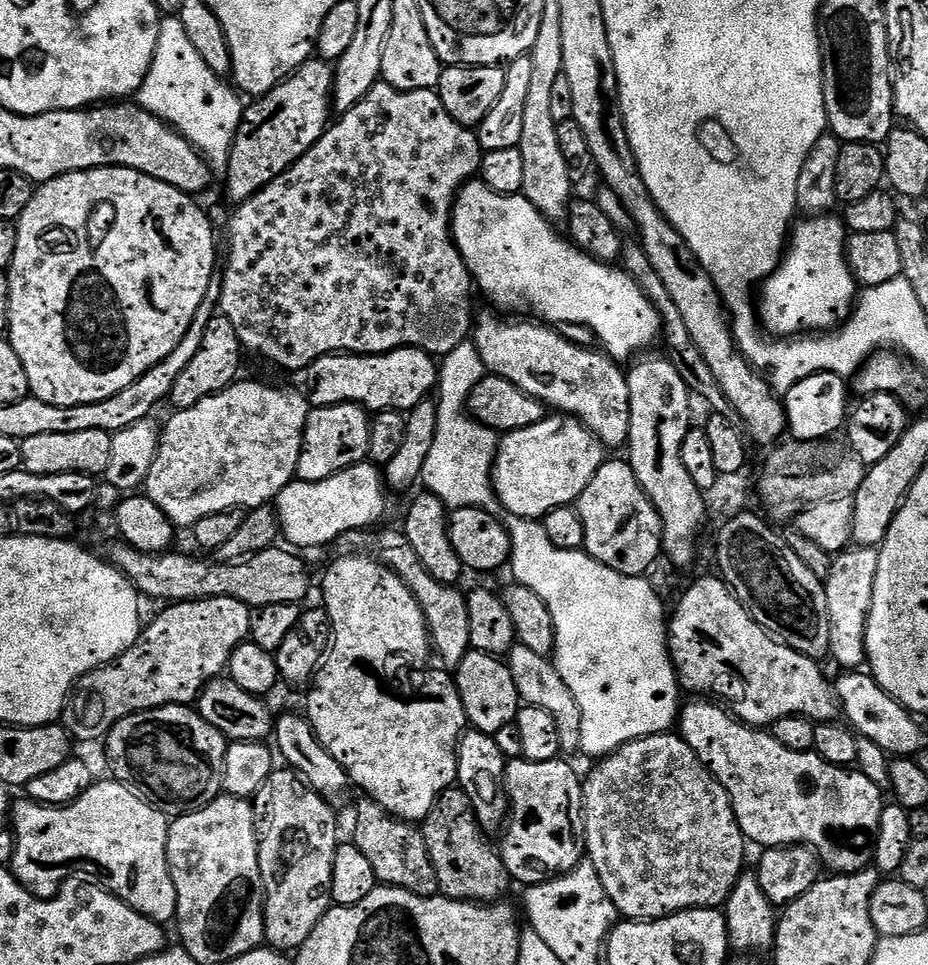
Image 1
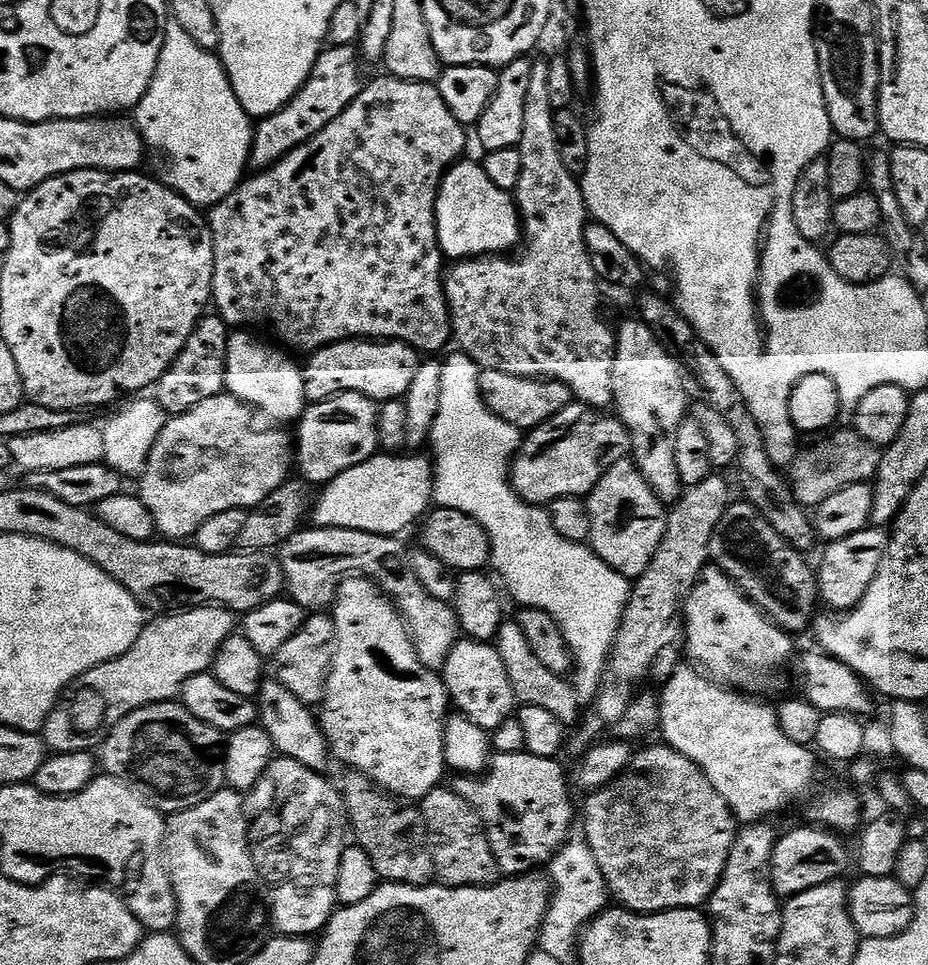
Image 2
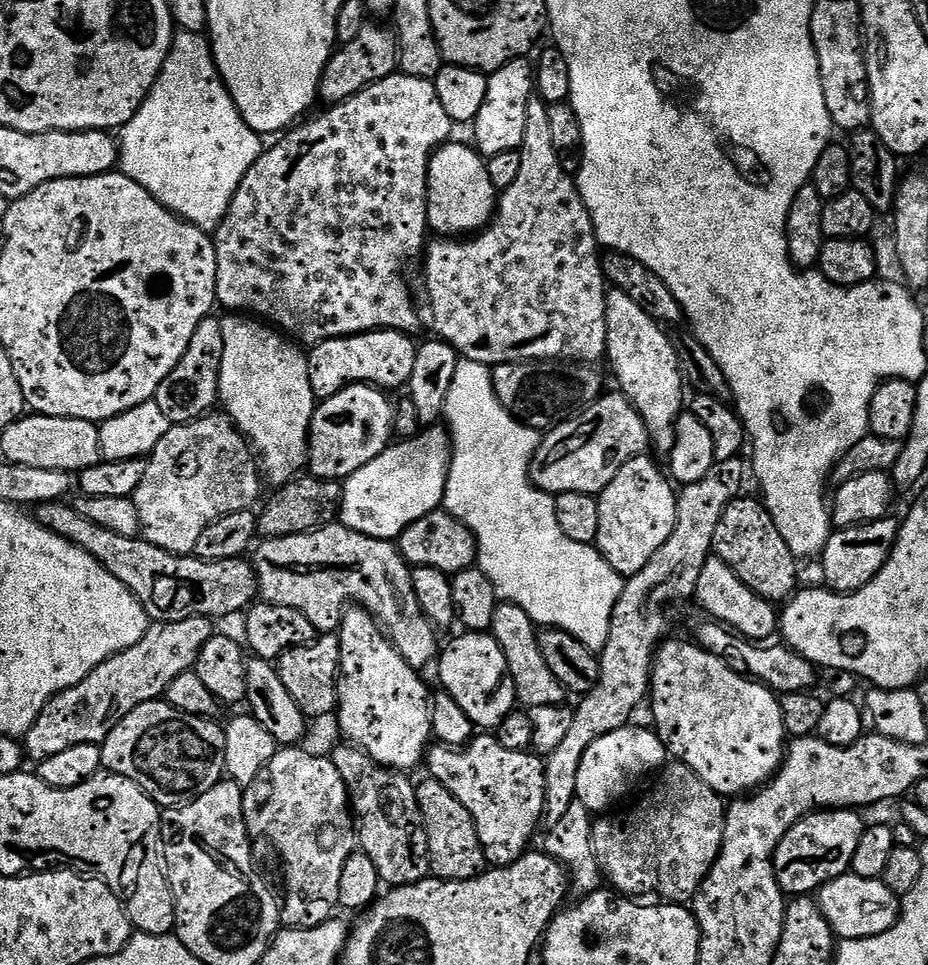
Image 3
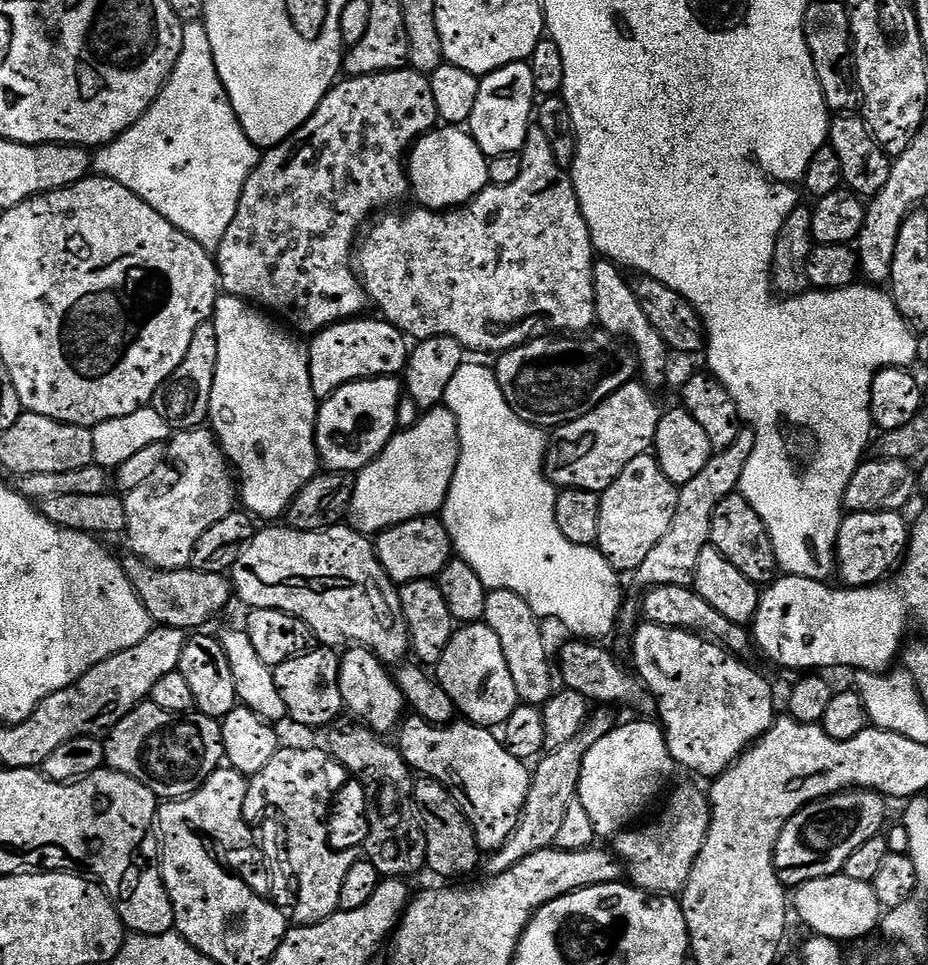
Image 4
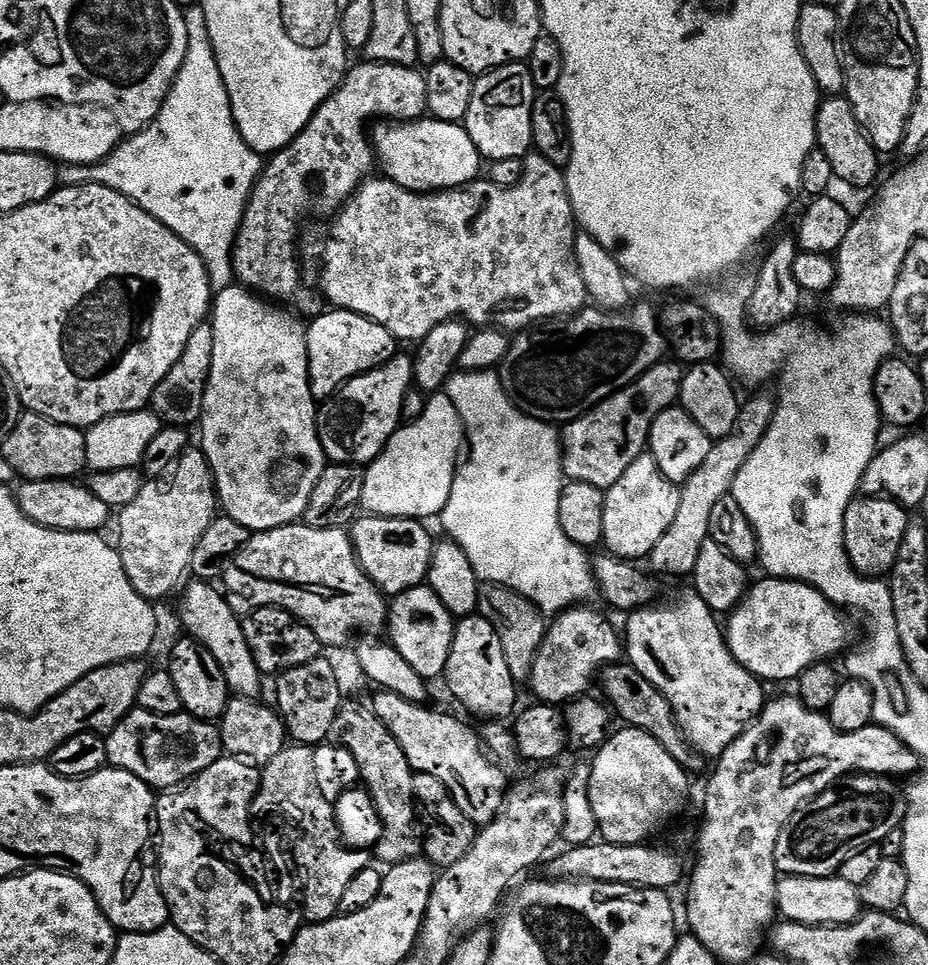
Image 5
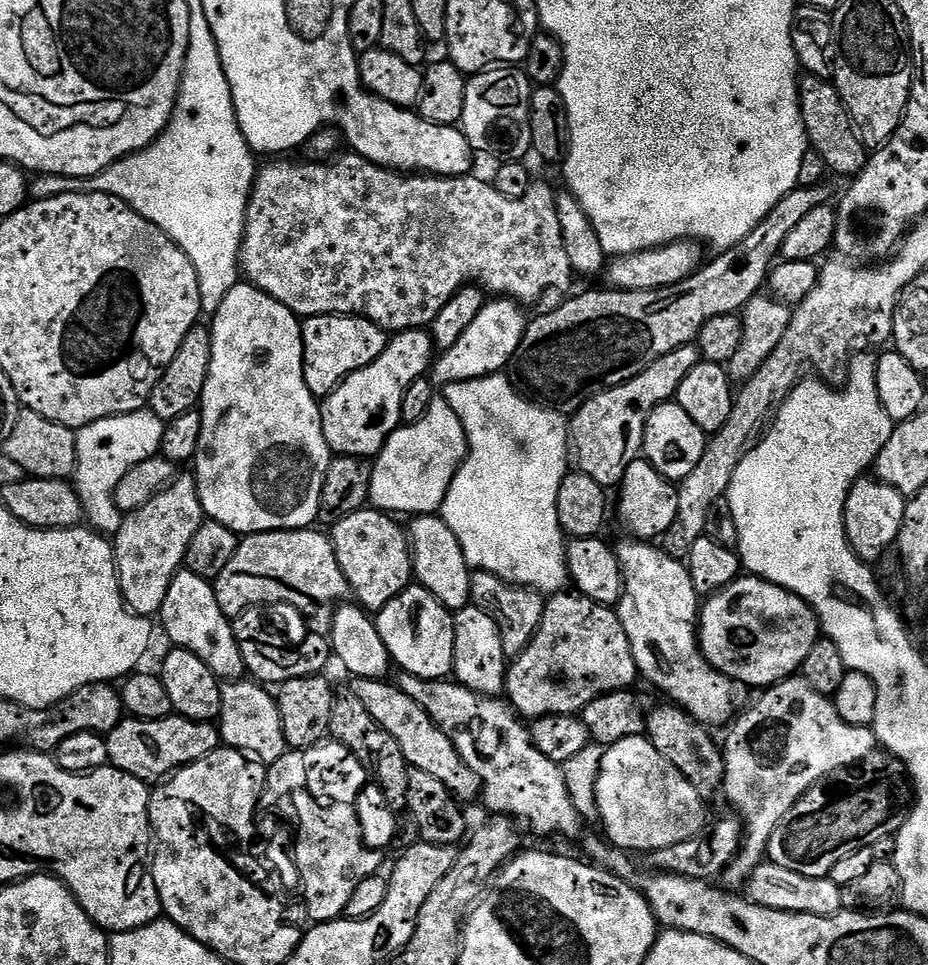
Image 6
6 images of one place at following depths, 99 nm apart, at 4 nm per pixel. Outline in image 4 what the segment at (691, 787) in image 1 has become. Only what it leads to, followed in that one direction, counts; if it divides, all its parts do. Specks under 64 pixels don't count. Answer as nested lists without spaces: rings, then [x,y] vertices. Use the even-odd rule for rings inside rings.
[[[680,788],[669,798],[668,805],[653,824],[641,823],[615,836],[614,855],[624,865],[627,879],[635,887],[653,894],[683,893],[690,870],[694,870],[694,862],[698,854],[702,854],[711,821],[712,805],[707,795],[696,788]]]

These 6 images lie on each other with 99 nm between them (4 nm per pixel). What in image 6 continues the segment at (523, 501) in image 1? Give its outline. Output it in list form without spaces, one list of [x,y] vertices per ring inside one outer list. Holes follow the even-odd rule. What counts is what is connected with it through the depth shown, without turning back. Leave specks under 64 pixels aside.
[[[684,344],[670,350],[670,354],[662,354],[658,362],[642,370],[633,380],[591,396],[578,411],[571,413],[568,454],[575,471],[590,474],[590,478],[606,490],[615,489],[626,474],[626,466],[641,455],[648,415],[660,404],[669,403],[676,395],[678,382],[701,363],[700,349]]]

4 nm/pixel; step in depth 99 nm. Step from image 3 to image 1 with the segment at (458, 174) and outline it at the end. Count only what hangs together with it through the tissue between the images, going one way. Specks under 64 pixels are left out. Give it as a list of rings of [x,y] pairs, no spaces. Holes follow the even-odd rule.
[[[479,178],[469,180],[460,189],[452,206],[452,241],[462,254],[475,287],[488,295],[490,303],[509,308],[512,314],[531,314],[567,340],[585,348],[597,348],[617,362],[631,361],[640,354],[635,352],[650,347],[655,340],[657,343],[662,336],[660,315],[646,294],[642,294],[638,282],[627,276],[623,268],[588,256],[571,239],[563,240],[552,228],[553,221],[545,218],[523,194],[503,196],[490,190]]]

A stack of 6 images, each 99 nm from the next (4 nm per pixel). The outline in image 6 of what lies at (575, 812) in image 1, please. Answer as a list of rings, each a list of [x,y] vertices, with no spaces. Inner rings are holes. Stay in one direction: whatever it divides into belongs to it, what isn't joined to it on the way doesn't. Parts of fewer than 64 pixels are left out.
[[[356,678],[351,683],[350,690],[356,695],[358,702],[362,702],[366,710],[370,710],[370,718],[374,718],[374,722],[378,722],[378,726],[382,726],[386,734],[392,735],[397,740],[409,766],[426,770],[426,774],[438,778],[438,782],[446,786],[449,794],[461,802],[472,800],[475,796],[477,799],[481,795],[480,781],[476,779],[474,770],[466,766],[462,754],[458,754],[451,735],[443,732],[430,718],[430,714],[426,714],[426,710],[422,710],[422,706],[418,706],[418,702],[410,698],[410,694],[406,694],[395,683],[388,684],[387,679]]]

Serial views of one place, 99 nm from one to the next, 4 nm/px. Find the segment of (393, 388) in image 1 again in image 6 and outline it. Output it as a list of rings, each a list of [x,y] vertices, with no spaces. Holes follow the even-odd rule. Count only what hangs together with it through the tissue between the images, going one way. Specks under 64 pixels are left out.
[[[310,316],[302,324],[304,377],[313,396],[329,396],[350,374],[370,366],[386,350],[390,336],[362,316]]]

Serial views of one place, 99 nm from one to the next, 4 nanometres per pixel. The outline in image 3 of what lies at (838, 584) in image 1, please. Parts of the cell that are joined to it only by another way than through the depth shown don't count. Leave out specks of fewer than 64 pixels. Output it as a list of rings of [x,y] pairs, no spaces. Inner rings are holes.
[[[892,518],[833,531],[822,553],[825,580],[823,583],[834,592],[857,592],[874,579],[878,570],[882,570],[882,566],[890,558],[892,547],[899,533],[899,523],[895,519],[892,521]]]

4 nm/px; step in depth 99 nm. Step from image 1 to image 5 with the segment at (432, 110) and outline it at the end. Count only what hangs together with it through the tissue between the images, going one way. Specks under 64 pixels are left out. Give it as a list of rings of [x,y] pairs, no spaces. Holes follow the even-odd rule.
[[[373,60],[359,63],[353,63],[344,73],[343,82],[336,87],[330,98],[326,98],[326,102],[322,102],[308,127],[302,129],[283,150],[275,153],[269,159],[272,160],[269,164],[267,161],[263,165],[260,179],[252,187],[252,196],[244,207],[236,245],[232,248],[232,271],[235,279],[243,287],[269,301],[291,306],[301,317],[315,318],[326,308],[321,293],[315,287],[312,289],[304,285],[300,260],[296,257],[296,239],[300,236],[300,223],[303,222],[304,216],[310,215],[313,208],[318,215],[331,217],[339,212],[348,203],[348,199],[360,189],[360,185],[373,175],[377,167],[376,153],[368,133],[373,122],[418,120],[428,111],[426,78],[423,71],[397,64],[379,64]]]

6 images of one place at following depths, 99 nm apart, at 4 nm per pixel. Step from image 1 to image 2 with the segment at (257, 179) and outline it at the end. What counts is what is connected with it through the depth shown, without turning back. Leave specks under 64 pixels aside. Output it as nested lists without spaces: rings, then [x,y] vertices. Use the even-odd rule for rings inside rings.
[[[353,45],[325,47],[298,94],[294,94],[294,98],[290,98],[282,110],[263,117],[255,125],[251,167],[256,170],[273,168],[286,154],[326,130],[326,126],[330,126],[330,122],[334,122],[334,118],[338,118],[338,114],[342,114],[342,110],[346,110],[346,106],[350,106],[350,102],[354,102],[354,98],[358,98],[364,89],[366,76],[360,73],[360,64],[361,57]]]

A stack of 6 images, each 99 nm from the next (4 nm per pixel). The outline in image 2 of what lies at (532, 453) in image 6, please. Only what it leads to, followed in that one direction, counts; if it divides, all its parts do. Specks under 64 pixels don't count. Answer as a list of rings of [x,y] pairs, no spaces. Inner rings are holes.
[[[456,350],[453,353],[449,360],[445,359],[442,363],[442,403],[438,406],[438,418],[434,418],[430,437],[431,455],[434,457],[432,495],[435,503],[441,508],[462,510],[462,514],[470,514],[474,522],[483,526],[492,543],[491,567],[496,567],[495,575],[502,584],[504,579],[506,592],[508,587],[517,605],[541,608],[556,619],[574,657],[574,687],[581,697],[595,697],[605,683],[608,657],[612,655],[616,635],[624,621],[633,585],[627,576],[618,574],[600,559],[591,547],[566,542],[566,538],[554,530],[554,522],[550,522],[543,507],[526,503],[512,489],[512,462],[520,451],[522,433],[518,428],[510,428],[505,420],[498,418],[486,406],[480,393],[480,365],[475,364],[465,352]]]

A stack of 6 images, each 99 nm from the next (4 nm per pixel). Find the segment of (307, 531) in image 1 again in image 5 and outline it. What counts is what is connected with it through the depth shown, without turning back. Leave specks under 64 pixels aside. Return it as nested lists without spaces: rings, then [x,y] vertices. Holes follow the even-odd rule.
[[[447,391],[431,393],[425,399],[422,418],[405,423],[396,429],[396,433],[388,439],[388,445],[380,451],[380,457],[367,465],[362,486],[361,509],[370,516],[389,516],[390,518],[406,518],[428,522],[439,517],[450,498],[450,490],[454,486],[454,478],[462,463],[462,453],[466,448],[464,423],[450,402]]]

